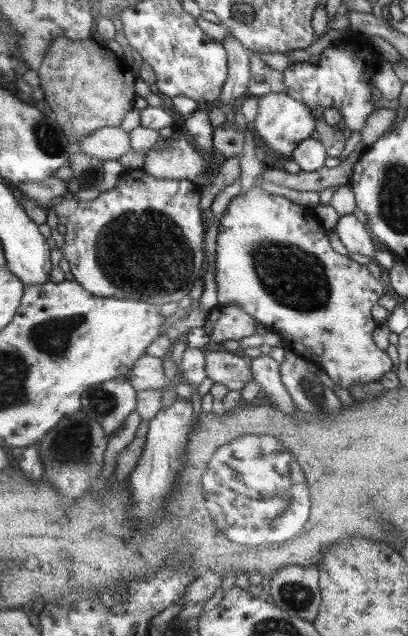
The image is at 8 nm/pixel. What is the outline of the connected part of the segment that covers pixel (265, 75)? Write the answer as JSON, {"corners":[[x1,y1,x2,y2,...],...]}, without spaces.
{"corners":[[250,51,250,80,248,90,256,97,264,96,268,93,288,93,296,100,301,100,299,94,289,92,283,83,284,74,274,68,270,68,258,53]]}

